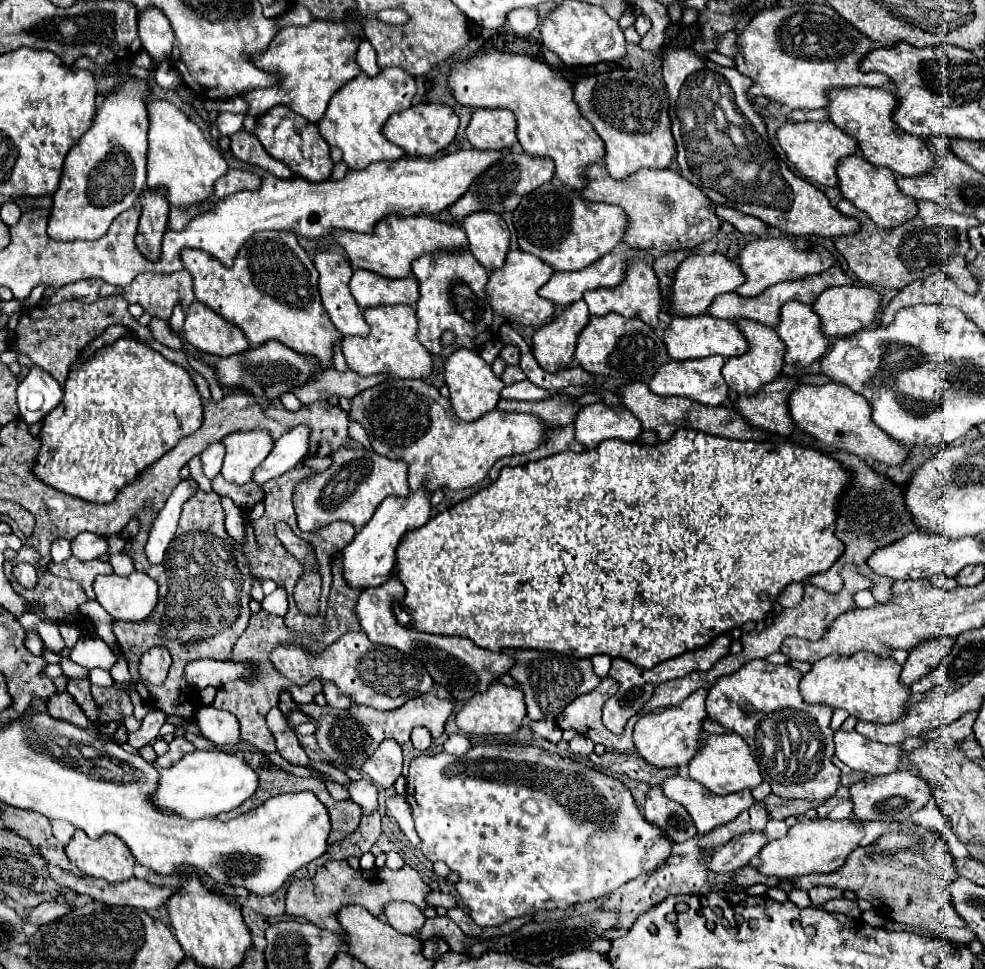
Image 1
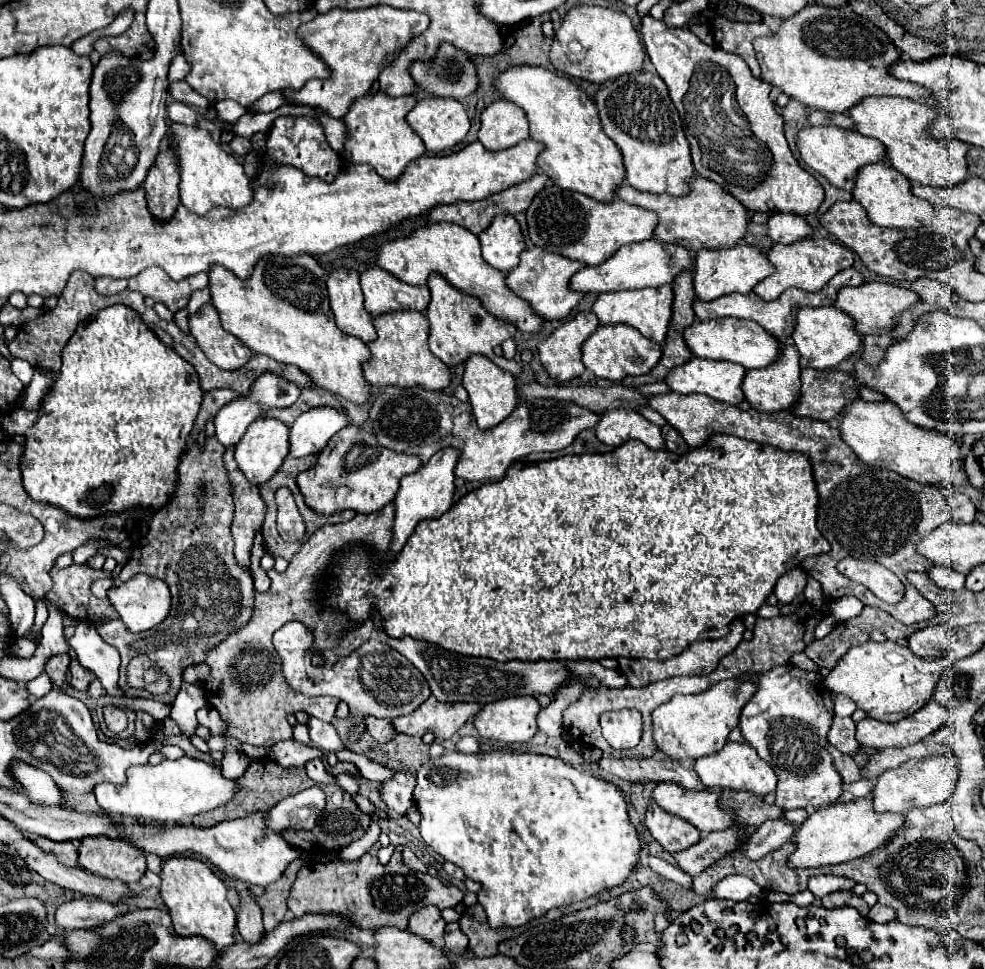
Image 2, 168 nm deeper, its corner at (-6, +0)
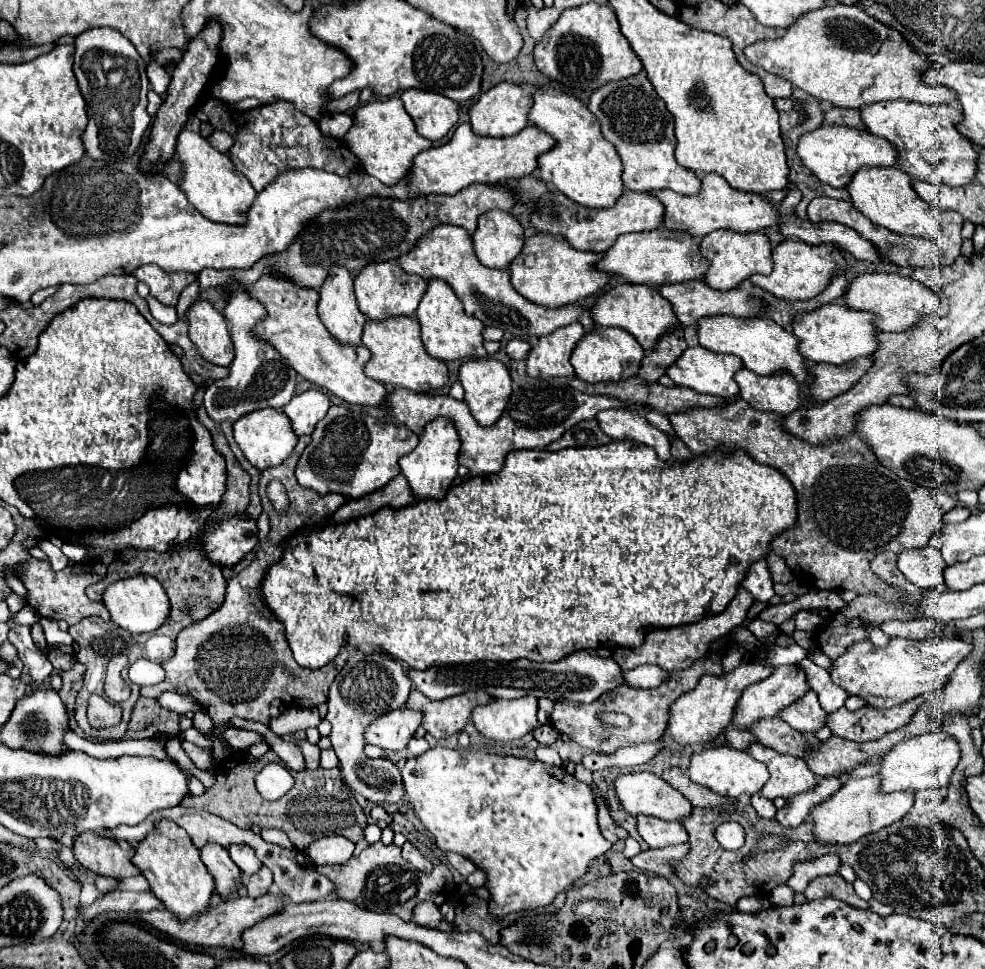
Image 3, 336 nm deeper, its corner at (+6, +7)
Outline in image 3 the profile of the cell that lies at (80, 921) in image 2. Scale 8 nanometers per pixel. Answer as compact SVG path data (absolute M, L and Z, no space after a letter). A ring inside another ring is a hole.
M113 890L109 894L103 894L99 900L95 900L91 906L85 906L79 910L79 916L85 922L91 922L101 912L151 912L161 908L161 900L155 898L151 890L147 892L127 892L127 890Z

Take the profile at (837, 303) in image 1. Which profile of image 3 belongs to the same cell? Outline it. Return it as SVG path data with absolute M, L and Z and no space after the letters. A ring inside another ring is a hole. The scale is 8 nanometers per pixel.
M877 272L857 276L849 284L845 292L845 300L847 300L847 306L855 310L873 312L877 316L875 324L883 332L905 332L913 324L935 314L939 308L939 296L935 296L935 292L931 292L921 282L907 276L899 276L899 274L877 274Z

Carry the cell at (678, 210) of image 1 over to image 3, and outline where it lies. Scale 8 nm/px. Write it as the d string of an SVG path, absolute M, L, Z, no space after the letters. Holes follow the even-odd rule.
M707 174L703 180L703 188L699 196L681 196L673 190L657 190L657 196L665 206L665 226L671 230L689 232L695 238L703 238L713 230L729 228L735 232L757 232L769 226L777 226L779 212L763 194L735 190L723 180L719 174Z

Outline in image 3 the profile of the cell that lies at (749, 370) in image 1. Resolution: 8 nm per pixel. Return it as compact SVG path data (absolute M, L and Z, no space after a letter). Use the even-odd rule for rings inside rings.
M739 370L735 382L741 388L741 398L755 410L789 416L801 406L801 386L789 374L759 376L751 370Z

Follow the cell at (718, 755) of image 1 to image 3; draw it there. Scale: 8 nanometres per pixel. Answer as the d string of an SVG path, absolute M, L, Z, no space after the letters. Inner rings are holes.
M717 746L717 748L707 748L703 752L697 752L691 756L691 764L689 764L689 778L693 782L707 786L709 790L727 798L739 798L743 794L753 796L763 788L767 776L769 772L759 760L753 760L749 752L741 752L731 746Z

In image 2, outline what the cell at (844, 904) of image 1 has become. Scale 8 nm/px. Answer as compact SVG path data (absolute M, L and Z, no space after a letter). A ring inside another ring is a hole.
M835 891L835 893L827 895L827 897L823 897L823 907L827 907L827 909L855 907L863 917L867 917L867 913L869 913L867 903L861 897L857 897L853 891Z

